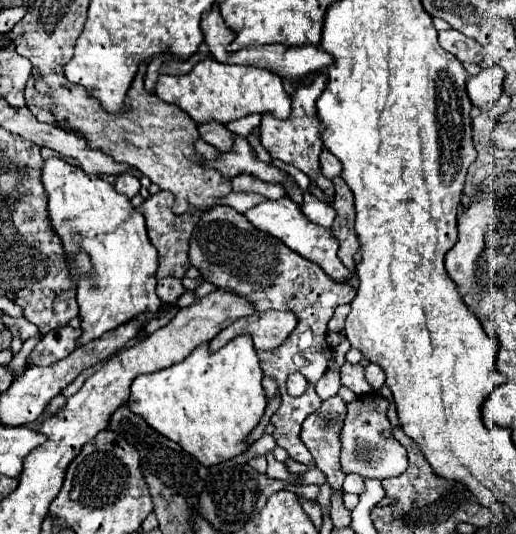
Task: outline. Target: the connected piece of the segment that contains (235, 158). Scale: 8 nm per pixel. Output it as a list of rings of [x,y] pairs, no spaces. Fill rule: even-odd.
[[[235,135],[235,149],[233,151],[221,153],[221,159],[217,159],[217,161],[205,161],[205,165],[221,171],[221,175],[225,175],[225,177],[249,173],[249,175],[259,177],[261,181],[267,181],[267,183],[279,183],[279,185],[285,183],[285,173],[259,161],[253,155],[249,143],[237,135]]]

